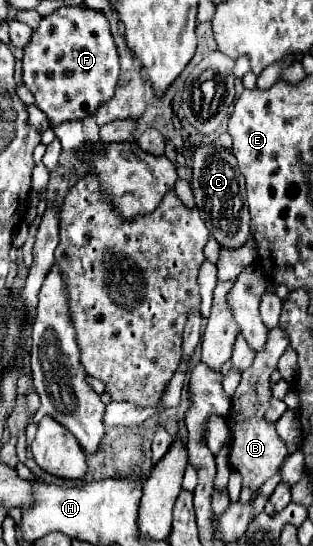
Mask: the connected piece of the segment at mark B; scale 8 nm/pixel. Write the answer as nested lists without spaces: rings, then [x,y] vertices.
[[[276,327],[276,331],[268,333],[268,343],[256,353],[252,365],[242,373],[242,379],[238,383],[238,389],[232,397],[232,413],[228,415],[228,429],[232,433],[230,441],[230,467],[236,469],[242,475],[242,487],[248,487],[256,491],[264,481],[274,477],[288,457],[288,449],[284,447],[284,441],[276,433],[276,427],[264,417],[266,409],[272,399],[270,389],[270,375],[276,369],[278,359],[288,347],[288,337],[284,337],[284,331]]]

